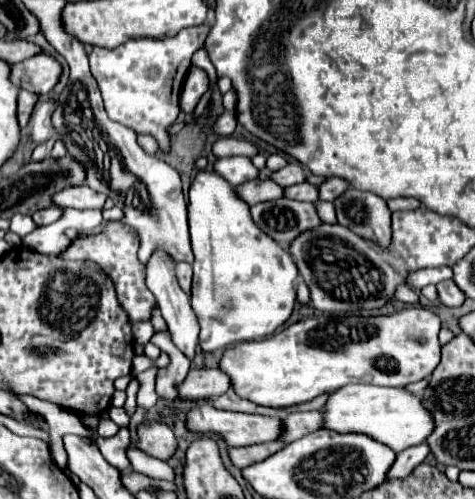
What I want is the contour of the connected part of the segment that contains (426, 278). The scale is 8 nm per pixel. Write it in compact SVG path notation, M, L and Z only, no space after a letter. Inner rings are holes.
M441 266L441 268L421 268L421 270L409 274L407 284L409 286L417 286L417 290L421 290L427 284L439 284L445 278L453 278L453 270L449 266Z

